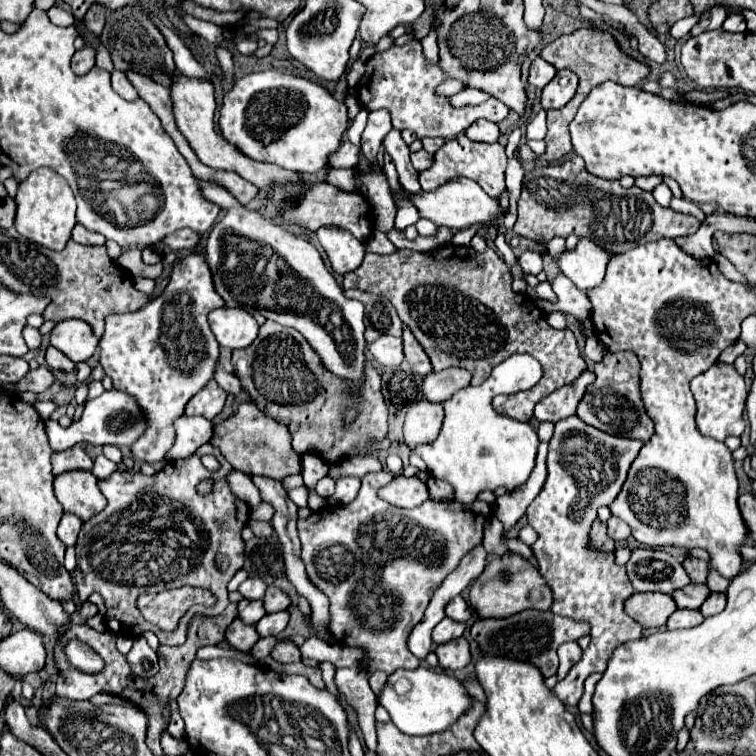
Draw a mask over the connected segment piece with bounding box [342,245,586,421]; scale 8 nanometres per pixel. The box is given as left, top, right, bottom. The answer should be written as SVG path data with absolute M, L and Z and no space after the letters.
M446 245L426 253L418 253L410 249L400 249L392 255L366 253L362 265L356 271L344 275L342 287L368 291L372 295L380 295L388 299L398 311L402 323L414 333L416 341L424 347L426 355L432 361L434 371L444 371L448 367L462 367L472 373L472 385L480 385L482 381L486 381L488 375L492 373L492 367L502 363L512 353L528 353L534 359L538 359L544 369L542 381L538 381L528 391L520 391L516 395L498 395L494 399L494 409L498 415L508 415L516 421L530 421L534 405L554 389L578 379L578 375L586 369L586 361L578 351L574 333L570 329L566 331L552 329L546 323L544 311L534 301L530 301L528 295L520 295L520 293L514 295L510 283L512 283L510 269L494 249L476 253L472 247Z

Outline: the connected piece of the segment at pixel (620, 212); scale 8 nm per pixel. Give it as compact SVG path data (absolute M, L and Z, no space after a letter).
M576 155L562 163L536 167L526 173L522 195L518 199L518 221L512 229L516 235L534 241L538 239L538 243L548 243L554 237L568 235L576 235L578 239L588 237L600 249L616 255L662 237L676 239L682 235L692 235L698 231L698 227L700 221L696 217L658 205L652 193L636 185L626 189L616 179L610 181L590 175L582 163L582 157Z

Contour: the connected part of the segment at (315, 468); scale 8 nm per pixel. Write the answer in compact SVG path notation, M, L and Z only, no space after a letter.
M304 455L302 457L302 477L308 489L314 489L316 483L328 475L328 463L324 463L318 455Z

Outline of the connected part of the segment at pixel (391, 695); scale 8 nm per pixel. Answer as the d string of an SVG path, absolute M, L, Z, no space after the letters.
M420 665L414 671L396 671L390 675L382 695L380 705L392 717L392 723L408 735L430 735L438 731L450 729L462 715L466 715L472 707L472 695L464 687L464 683L448 675L444 671L432 671L430 667Z

